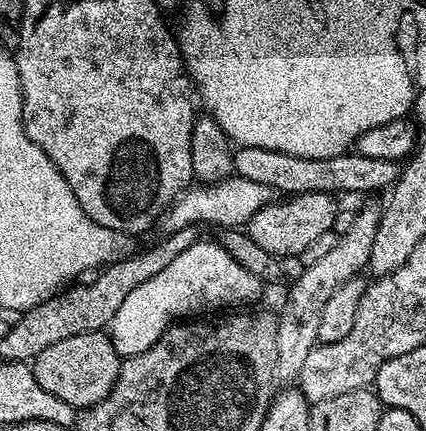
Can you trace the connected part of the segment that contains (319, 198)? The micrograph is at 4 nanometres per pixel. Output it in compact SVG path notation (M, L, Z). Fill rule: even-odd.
M299 193L278 198L277 202L268 203L249 219L247 234L255 245L267 249L272 255L301 255L332 229L337 219L337 203L338 200L327 193Z

